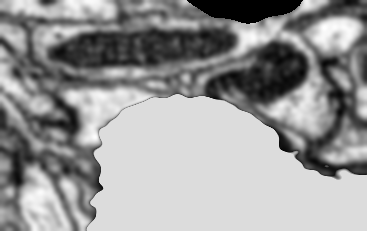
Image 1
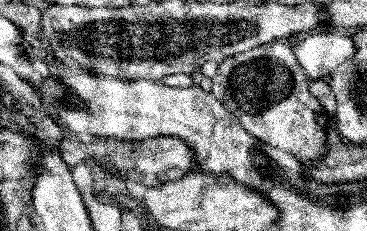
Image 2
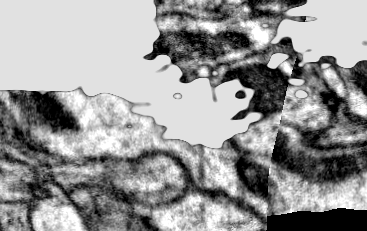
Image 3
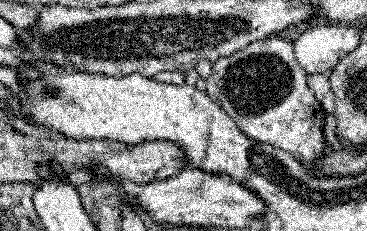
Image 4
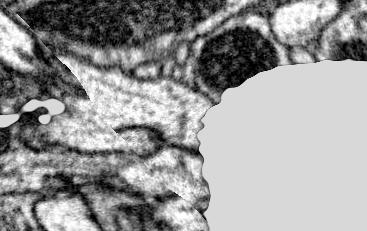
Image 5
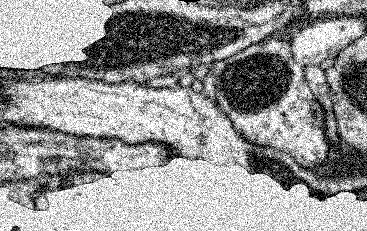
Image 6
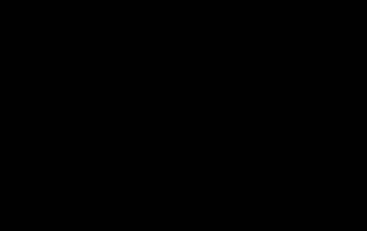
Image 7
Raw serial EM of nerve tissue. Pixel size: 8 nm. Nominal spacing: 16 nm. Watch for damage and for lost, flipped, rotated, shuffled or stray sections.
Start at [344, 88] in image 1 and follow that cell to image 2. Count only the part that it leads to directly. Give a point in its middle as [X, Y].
[322, 90]

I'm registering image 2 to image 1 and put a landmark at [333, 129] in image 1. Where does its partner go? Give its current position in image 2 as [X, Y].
[322, 147]

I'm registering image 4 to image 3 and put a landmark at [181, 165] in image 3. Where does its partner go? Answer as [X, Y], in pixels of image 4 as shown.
[184, 148]

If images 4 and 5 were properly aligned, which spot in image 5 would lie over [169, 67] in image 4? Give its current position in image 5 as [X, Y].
[148, 56]

